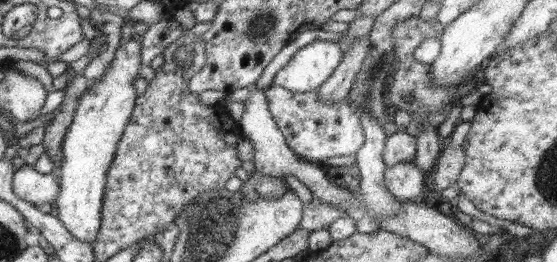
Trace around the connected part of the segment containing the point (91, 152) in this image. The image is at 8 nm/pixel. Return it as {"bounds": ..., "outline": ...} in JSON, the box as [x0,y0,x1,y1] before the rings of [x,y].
{"bounds":[53,39,142,242],"outline":[[[133,39],[125,43],[115,51],[113,62],[109,64],[110,69],[105,72],[99,81],[88,88],[92,88],[87,92],[80,105],[75,111],[73,122],[67,130],[62,143],[63,159],[59,168],[59,187],[60,192],[53,204],[59,210],[58,218],[66,227],[66,230],[78,239],[79,241],[93,242],[96,240],[100,230],[101,223],[101,208],[102,199],[106,186],[107,171],[113,161],[117,144],[125,131],[127,123],[136,104],[137,94],[133,87],[133,81],[139,77],[139,69],[142,66],[142,47],[141,44],[136,43]]]}

